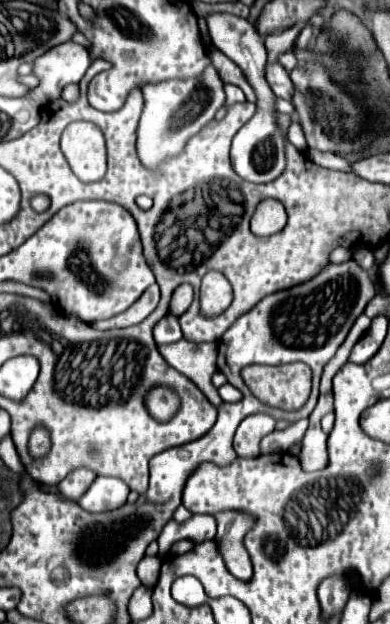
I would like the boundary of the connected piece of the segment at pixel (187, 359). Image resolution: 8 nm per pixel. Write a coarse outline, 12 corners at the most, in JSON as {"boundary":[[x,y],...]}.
{"boundary":[[185,338],[159,346],[177,372],[201,388],[211,404],[221,398],[211,386],[217,370],[215,342]]}

